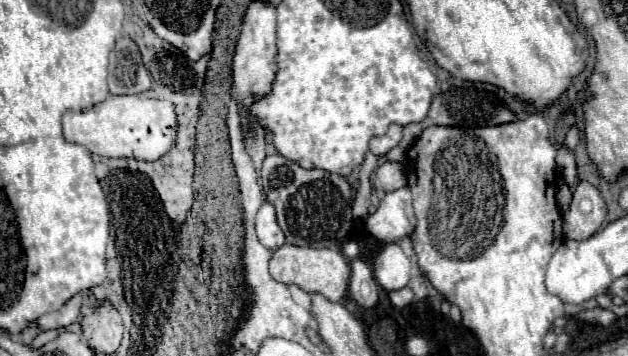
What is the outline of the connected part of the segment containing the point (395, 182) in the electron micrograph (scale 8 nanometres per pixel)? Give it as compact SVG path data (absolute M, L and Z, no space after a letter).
M389 161L383 163L373 175L373 185L375 185L375 189L381 189L385 193L405 187L407 185L405 165L403 163L389 163Z

